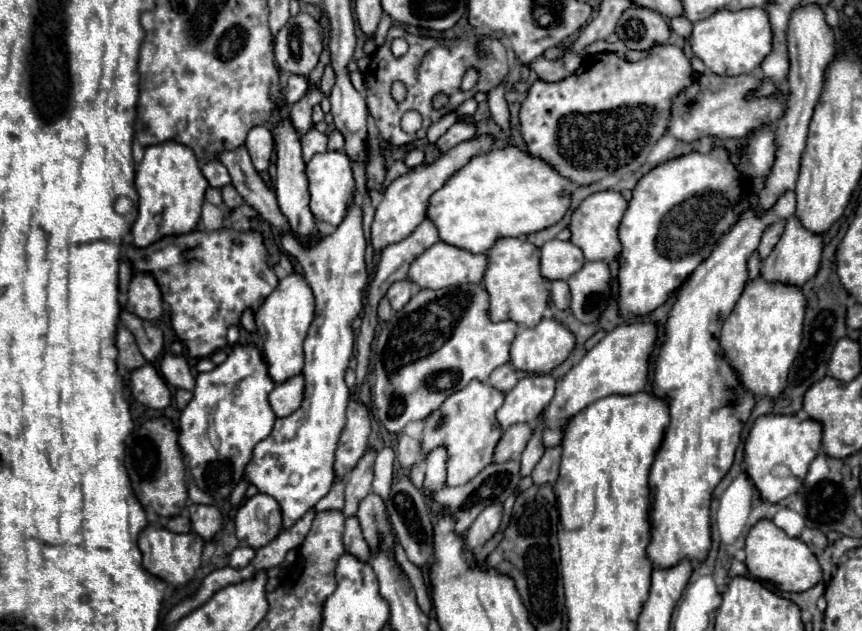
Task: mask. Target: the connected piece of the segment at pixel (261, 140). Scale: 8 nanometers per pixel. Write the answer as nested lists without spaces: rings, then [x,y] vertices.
[[[256,126],[250,130],[244,146],[250,152],[252,164],[258,172],[266,170],[270,166],[270,158],[274,152],[274,138],[266,126]]]

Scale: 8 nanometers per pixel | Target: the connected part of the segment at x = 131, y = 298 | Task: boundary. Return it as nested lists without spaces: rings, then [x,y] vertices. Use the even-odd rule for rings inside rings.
[[[148,272],[134,274],[124,308],[140,316],[142,320],[150,320],[150,322],[162,316],[162,296],[152,274]]]

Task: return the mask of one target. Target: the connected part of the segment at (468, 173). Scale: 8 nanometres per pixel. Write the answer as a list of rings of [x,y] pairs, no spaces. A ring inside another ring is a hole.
[[[504,146],[472,158],[432,198],[428,218],[436,224],[440,240],[470,252],[488,252],[500,238],[540,232],[554,226],[568,212],[572,180],[564,180],[552,164],[518,146]]]

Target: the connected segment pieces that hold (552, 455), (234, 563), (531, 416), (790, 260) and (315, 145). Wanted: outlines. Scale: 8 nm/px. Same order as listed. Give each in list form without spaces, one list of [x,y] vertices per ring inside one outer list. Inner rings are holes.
[[[554,446],[554,448],[546,448],[544,456],[540,458],[540,462],[536,464],[536,468],[532,470],[532,480],[534,484],[554,484],[558,478],[558,468],[560,468],[560,454],[562,448]]]
[[[238,546],[232,554],[230,554],[230,566],[232,568],[244,568],[250,564],[250,560],[254,558],[256,550],[248,548],[248,546]]]
[[[528,374],[506,394],[506,402],[496,412],[500,428],[518,422],[534,422],[550,404],[556,390],[556,378],[550,374]]]
[[[790,216],[780,242],[774,246],[772,254],[762,262],[762,274],[760,276],[762,276],[762,280],[768,280],[768,282],[802,286],[806,280],[814,278],[814,274],[818,272],[820,256],[822,256],[822,236],[816,236],[816,234],[804,230],[800,226],[798,218]]]
[[[310,128],[304,136],[300,136],[300,142],[302,142],[302,156],[308,162],[308,160],[312,160],[314,154],[326,150],[328,138],[326,138],[326,134],[318,132],[316,128]]]

